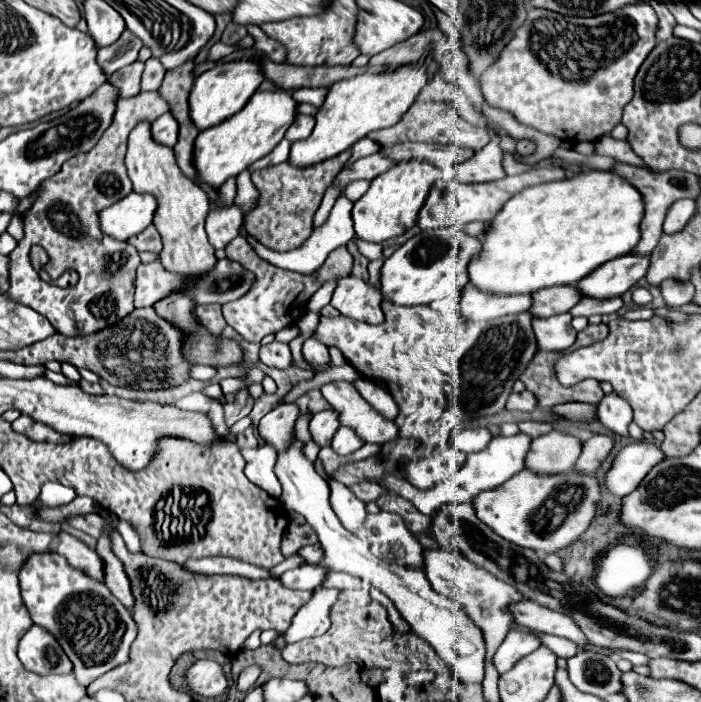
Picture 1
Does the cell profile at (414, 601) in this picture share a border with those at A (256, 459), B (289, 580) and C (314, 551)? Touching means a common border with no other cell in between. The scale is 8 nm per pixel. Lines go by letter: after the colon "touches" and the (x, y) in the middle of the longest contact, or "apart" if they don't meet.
A: touches (277, 476)
B: touches (322, 567)
C: touches (323, 553)

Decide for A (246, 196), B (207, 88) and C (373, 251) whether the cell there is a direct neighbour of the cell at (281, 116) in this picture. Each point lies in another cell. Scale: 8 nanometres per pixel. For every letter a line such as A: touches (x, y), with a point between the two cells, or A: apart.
A: touches (241, 171)
B: touches (233, 114)
C: apart

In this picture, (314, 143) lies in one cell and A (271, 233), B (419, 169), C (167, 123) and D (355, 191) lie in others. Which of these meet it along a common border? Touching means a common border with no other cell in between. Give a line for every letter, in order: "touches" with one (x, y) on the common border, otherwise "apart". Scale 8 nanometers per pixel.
A: touches (311, 166)
B: apart
C: apart
D: apart

